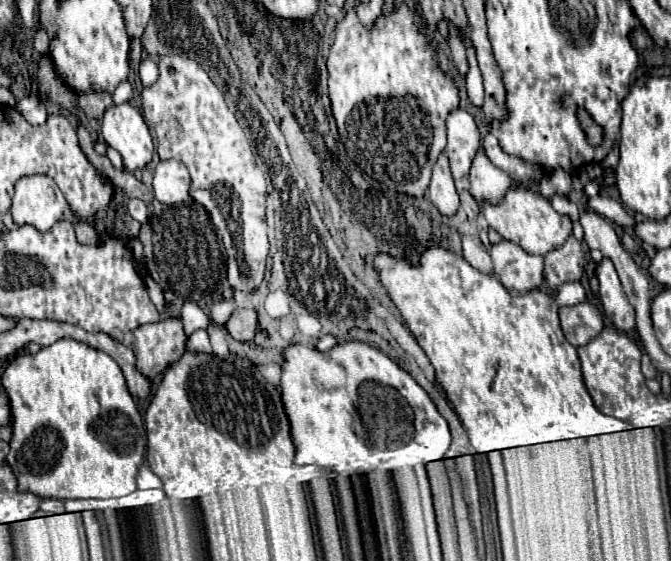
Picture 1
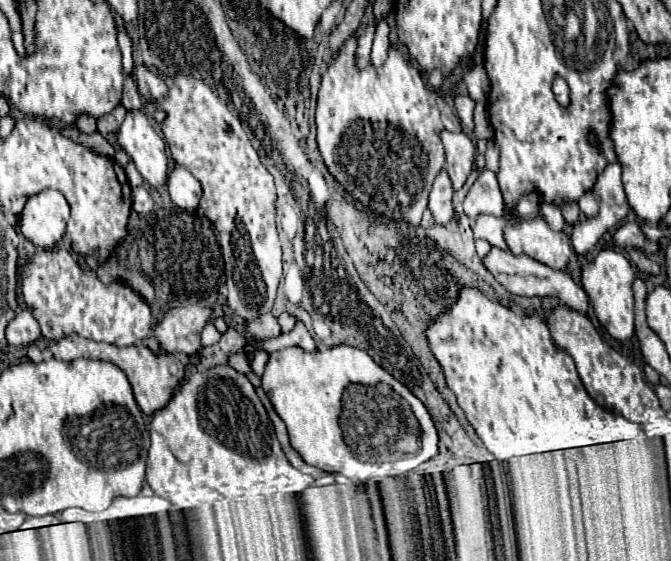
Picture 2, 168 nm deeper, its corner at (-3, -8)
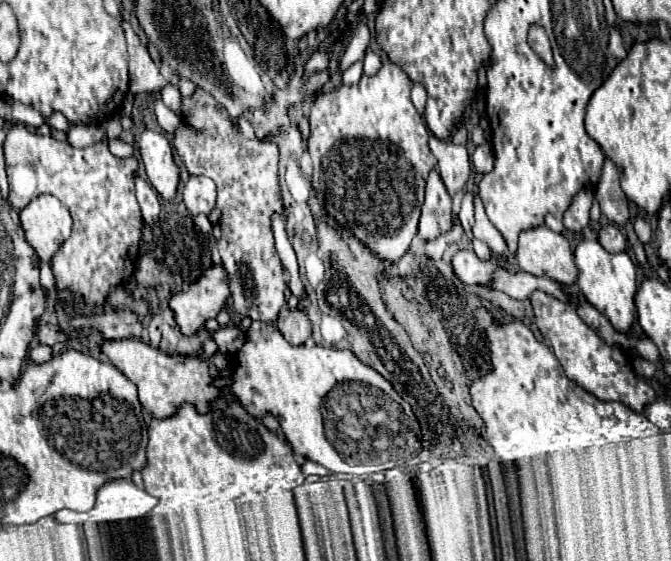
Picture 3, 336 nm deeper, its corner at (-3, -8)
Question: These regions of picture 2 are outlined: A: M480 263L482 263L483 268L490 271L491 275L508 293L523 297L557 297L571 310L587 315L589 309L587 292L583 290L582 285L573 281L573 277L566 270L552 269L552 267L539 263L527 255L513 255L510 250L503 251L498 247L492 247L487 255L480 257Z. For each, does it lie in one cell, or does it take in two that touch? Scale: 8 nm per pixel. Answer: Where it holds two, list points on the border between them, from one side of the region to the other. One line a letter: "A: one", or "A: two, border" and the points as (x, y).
A: one

